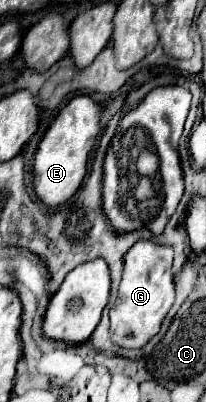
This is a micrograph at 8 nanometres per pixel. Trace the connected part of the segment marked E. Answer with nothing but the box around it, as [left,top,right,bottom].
[33,95,101,207]

